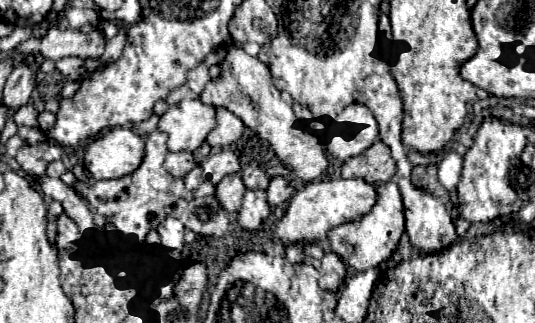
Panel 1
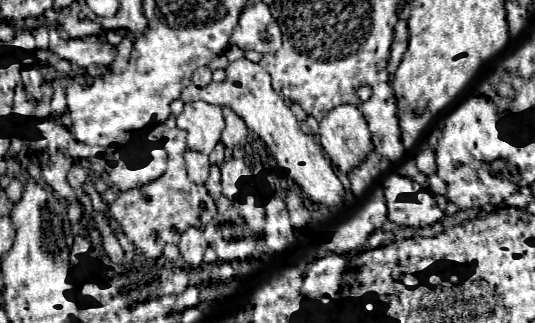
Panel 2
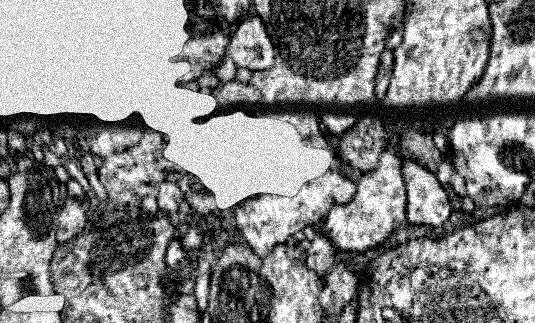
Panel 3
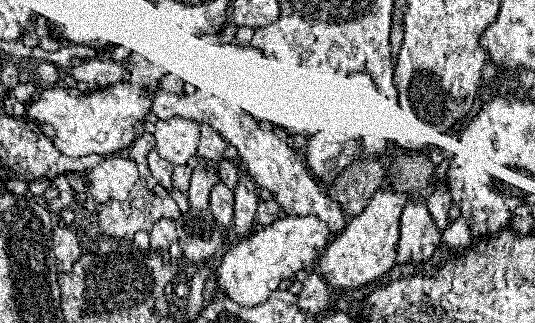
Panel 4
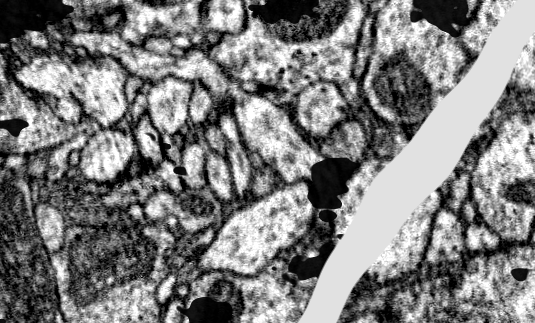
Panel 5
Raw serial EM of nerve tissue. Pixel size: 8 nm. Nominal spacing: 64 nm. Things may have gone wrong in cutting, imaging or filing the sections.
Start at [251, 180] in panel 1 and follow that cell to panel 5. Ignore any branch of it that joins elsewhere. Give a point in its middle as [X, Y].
[216, 141]

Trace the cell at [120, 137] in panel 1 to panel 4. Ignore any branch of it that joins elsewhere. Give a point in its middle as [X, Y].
[110, 181]

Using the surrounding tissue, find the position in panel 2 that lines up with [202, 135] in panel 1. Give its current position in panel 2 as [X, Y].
[214, 137]

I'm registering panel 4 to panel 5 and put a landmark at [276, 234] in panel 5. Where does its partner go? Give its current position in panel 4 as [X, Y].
[276, 263]

